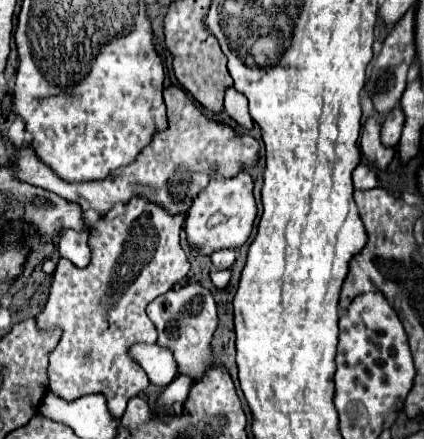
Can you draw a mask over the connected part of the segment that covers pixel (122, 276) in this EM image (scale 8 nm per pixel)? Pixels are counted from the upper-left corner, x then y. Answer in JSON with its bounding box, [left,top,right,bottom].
[35,198,191,414]

